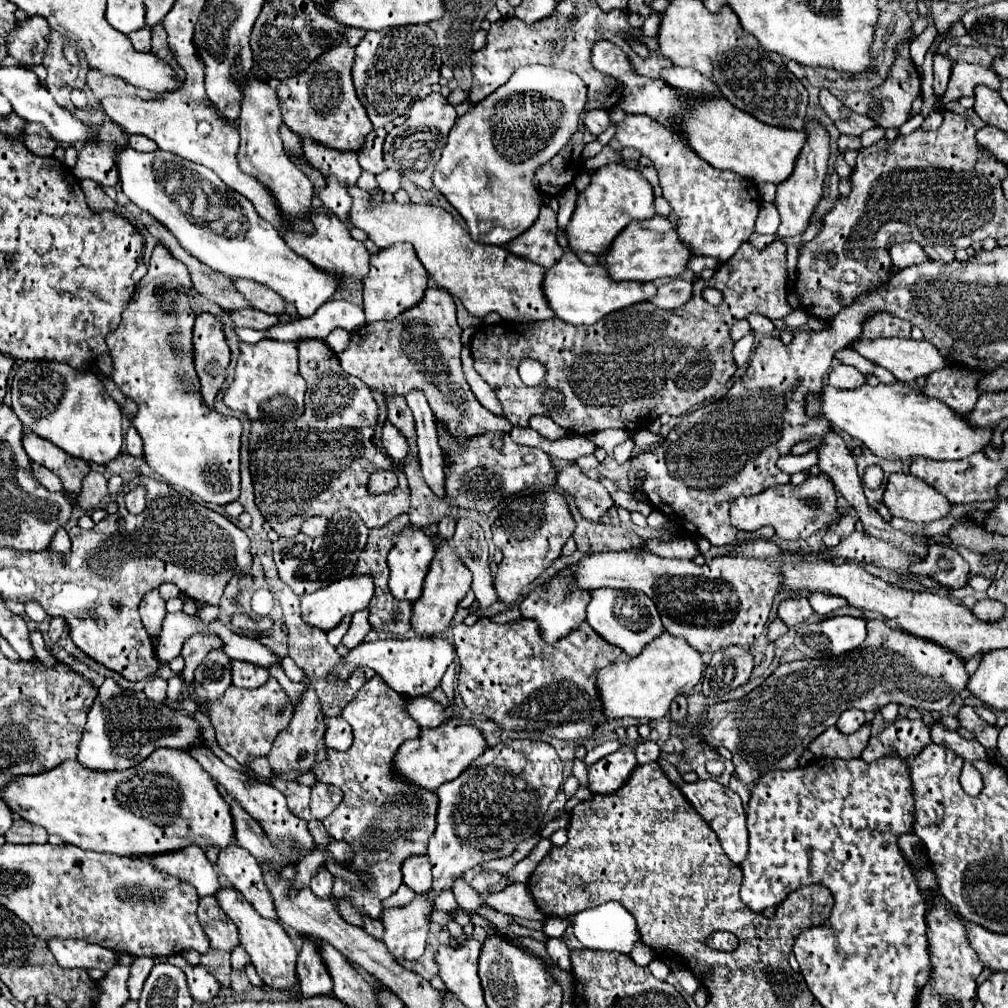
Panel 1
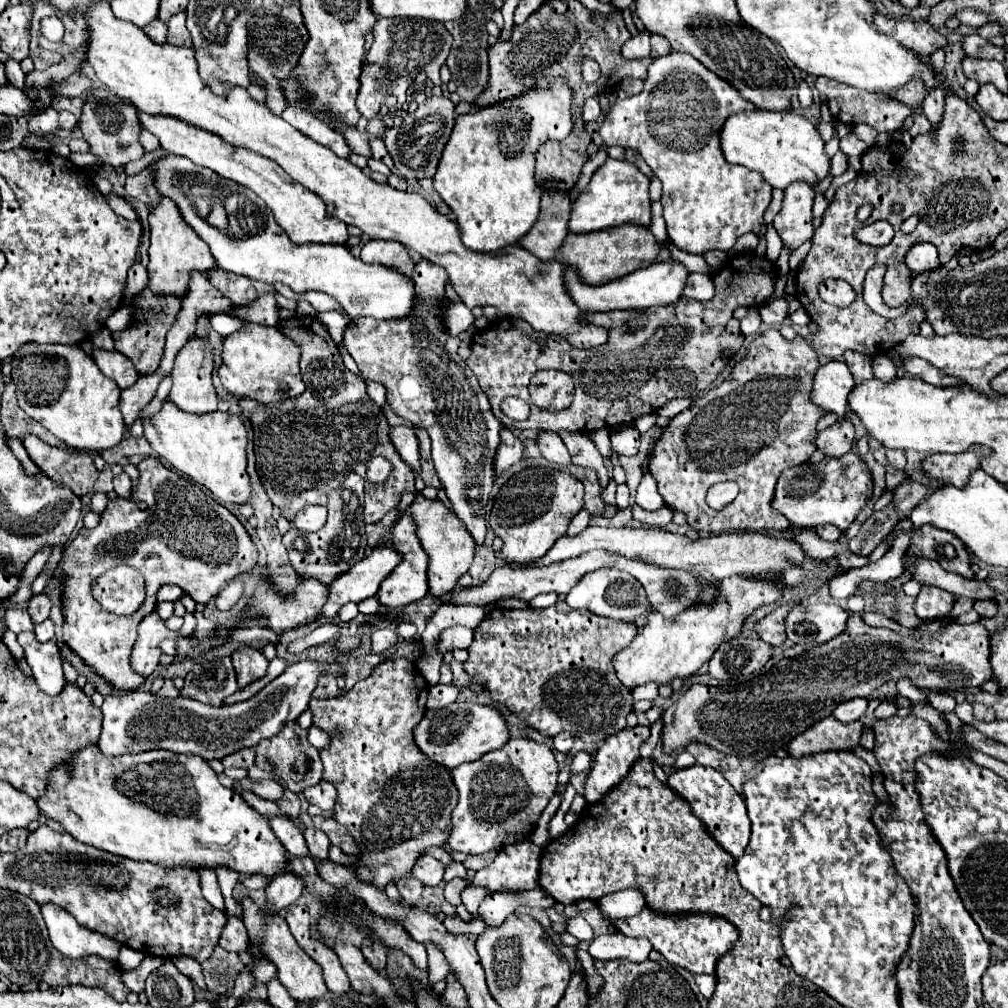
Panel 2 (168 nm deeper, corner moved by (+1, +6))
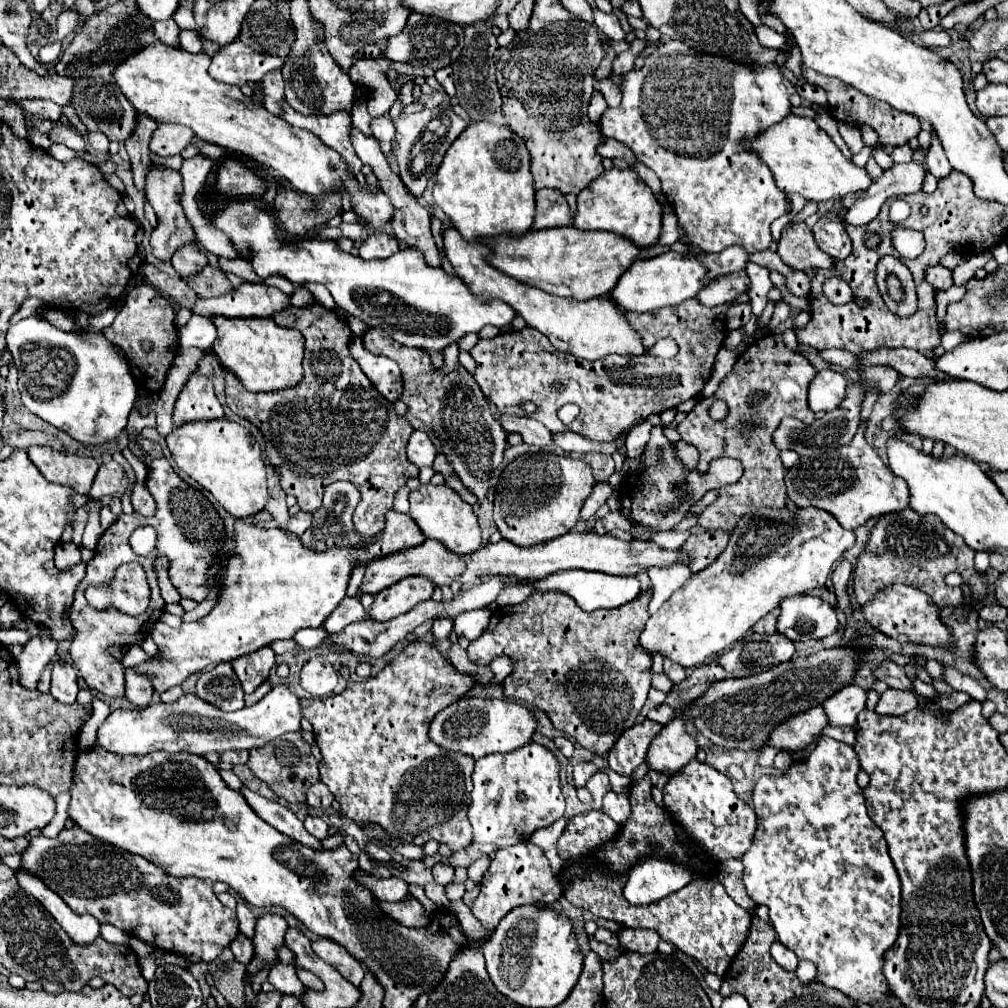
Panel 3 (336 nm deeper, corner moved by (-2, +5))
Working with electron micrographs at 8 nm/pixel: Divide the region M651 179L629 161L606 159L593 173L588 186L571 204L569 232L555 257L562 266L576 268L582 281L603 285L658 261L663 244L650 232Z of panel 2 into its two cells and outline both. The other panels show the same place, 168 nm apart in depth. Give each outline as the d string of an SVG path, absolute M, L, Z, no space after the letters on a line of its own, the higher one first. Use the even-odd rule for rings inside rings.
M606 159L604 165L593 173L588 186L579 193L575 203L571 204L569 232L581 235L625 224L649 227L651 224L650 182L651 179L629 161Z
M638 224L618 225L611 229L577 235L568 232L555 257L562 266L576 268L582 281L589 285L603 285L625 277L638 269L649 268L658 261L663 244L656 240L649 227Z

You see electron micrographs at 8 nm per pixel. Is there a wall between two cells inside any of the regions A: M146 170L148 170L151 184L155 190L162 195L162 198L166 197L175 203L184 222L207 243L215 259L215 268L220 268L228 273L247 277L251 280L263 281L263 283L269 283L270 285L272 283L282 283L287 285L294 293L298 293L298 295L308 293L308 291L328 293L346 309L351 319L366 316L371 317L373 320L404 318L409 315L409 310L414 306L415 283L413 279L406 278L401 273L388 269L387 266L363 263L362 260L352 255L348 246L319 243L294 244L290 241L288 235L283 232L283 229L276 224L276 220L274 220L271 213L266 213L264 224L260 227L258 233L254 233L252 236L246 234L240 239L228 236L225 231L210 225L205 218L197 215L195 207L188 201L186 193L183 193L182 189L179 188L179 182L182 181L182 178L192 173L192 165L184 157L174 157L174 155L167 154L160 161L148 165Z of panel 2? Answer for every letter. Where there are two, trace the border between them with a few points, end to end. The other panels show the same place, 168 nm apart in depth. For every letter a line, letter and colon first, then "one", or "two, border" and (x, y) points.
A: one

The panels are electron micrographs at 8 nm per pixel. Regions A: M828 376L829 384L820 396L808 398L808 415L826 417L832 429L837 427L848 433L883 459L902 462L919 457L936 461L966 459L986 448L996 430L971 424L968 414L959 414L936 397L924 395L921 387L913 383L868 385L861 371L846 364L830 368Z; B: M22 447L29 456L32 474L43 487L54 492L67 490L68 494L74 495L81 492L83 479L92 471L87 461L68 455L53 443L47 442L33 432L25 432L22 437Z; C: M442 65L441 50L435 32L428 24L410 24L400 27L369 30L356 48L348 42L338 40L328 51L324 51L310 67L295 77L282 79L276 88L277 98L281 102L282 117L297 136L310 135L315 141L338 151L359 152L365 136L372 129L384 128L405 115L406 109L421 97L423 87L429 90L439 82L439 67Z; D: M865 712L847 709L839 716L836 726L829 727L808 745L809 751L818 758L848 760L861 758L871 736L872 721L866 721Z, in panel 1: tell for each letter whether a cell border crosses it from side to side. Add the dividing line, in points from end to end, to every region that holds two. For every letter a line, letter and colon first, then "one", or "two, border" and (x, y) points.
A: two, border (865, 383), (857, 388), (850, 389), (839, 389), (828, 385)
B: two, border (30, 462), (38, 462), (50, 470), (59, 479), (64, 489)
C: two, border (355, 48), (351, 67), (352, 83), (356, 97), (364, 106), (365, 112), (374, 127)
D: two, border (865, 719), (858, 729), (849, 734), (844, 734), (835, 726)

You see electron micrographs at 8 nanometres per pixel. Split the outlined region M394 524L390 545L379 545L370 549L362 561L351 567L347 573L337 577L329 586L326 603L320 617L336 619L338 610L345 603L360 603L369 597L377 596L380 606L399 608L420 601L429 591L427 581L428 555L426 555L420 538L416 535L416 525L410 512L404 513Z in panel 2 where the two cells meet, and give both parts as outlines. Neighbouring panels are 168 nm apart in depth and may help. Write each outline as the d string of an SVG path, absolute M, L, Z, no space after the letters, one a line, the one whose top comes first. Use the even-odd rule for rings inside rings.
M410 512L404 513L394 524L390 546L401 556L401 564L394 568L390 576L385 577L377 591L380 606L399 608L420 601L429 591L427 581L428 555L426 555L420 538L416 535L416 525Z
M379 545L374 549L370 549L369 554L365 556L362 561L351 567L347 573L337 577L337 580L332 581L329 586L326 603L323 605L320 617L324 619L336 619L338 610L342 608L345 603L360 603L369 597L377 596L380 584L384 581L385 577L390 576L394 568L401 564L401 556L397 550L392 549L390 545Z

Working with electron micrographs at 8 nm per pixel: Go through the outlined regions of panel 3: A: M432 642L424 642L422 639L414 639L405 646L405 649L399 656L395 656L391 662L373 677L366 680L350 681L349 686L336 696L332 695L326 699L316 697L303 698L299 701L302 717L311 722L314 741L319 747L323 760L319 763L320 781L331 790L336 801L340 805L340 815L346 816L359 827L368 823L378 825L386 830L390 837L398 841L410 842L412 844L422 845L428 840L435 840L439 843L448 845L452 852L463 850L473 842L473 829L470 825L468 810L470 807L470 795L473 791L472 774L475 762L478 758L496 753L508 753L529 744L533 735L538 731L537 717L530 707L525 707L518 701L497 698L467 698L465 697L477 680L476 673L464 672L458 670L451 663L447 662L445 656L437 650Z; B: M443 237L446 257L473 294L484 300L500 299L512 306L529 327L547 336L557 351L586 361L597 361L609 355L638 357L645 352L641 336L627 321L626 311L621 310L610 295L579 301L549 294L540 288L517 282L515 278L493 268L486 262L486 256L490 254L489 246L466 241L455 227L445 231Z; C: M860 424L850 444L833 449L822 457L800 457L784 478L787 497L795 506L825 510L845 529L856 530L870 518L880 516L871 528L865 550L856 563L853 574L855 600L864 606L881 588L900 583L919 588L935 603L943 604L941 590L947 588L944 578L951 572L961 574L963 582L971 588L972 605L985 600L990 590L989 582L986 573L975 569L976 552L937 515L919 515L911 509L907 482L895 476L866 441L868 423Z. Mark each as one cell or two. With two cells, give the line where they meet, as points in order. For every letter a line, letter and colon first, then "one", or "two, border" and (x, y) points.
A: two, border (464, 697), (446, 705), (432, 718), (428, 735), (441, 748), (464, 753), (476, 760)
B: one
C: two, border (909, 507), (885, 513), (880, 517)

